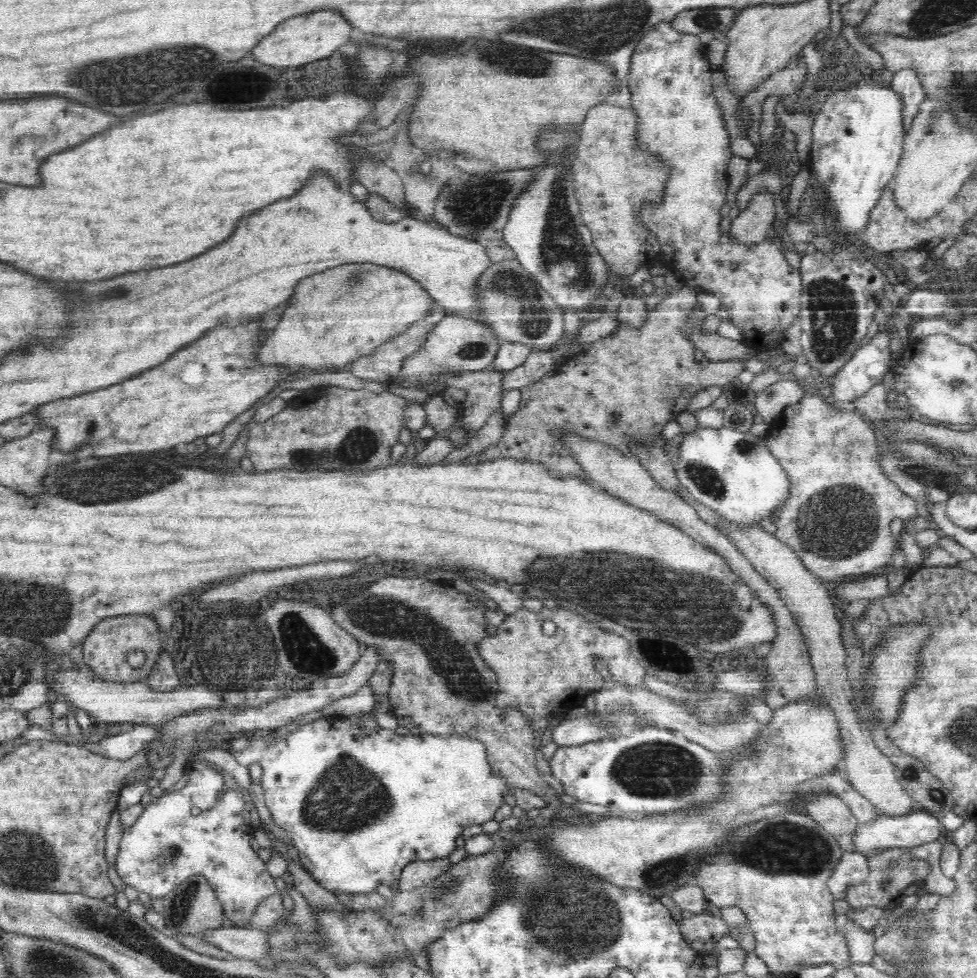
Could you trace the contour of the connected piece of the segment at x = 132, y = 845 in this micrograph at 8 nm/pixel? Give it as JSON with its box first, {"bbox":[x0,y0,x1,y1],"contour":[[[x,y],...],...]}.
{"bbox":[115,760,277,928],"contour":[[[208,760],[189,761],[184,771],[189,776],[186,785],[179,790],[165,792],[156,803],[146,805],[138,820],[123,830],[115,868],[126,885],[132,886],[139,893],[144,892],[150,897],[161,898],[170,894],[190,875],[202,875],[217,894],[218,901],[224,908],[227,924],[238,928],[250,928],[250,916],[256,912],[261,902],[276,894],[277,889],[274,878],[267,871],[266,862],[258,857],[258,853],[250,845],[254,828],[246,825],[242,818],[242,788],[226,788],[221,771],[216,771],[216,764]]]}

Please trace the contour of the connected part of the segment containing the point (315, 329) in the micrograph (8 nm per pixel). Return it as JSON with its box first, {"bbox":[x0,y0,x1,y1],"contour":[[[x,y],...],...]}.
{"bbox":[264,263,435,372],"contour":[[[371,263],[342,264],[320,274],[303,278],[294,288],[290,306],[282,314],[280,324],[264,344],[264,360],[268,364],[308,367],[313,372],[344,370],[357,358],[372,354],[376,347],[404,332],[411,324],[423,320],[435,308],[435,300],[419,281],[396,269]]]}

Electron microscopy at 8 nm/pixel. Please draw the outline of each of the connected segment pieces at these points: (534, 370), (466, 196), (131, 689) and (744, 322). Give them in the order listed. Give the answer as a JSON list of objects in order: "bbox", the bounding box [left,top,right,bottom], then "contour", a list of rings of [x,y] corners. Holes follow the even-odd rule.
[{"bbox":[503,352,562,390],"contour":[[[562,352],[530,353],[524,364],[517,366],[514,370],[503,371],[503,390],[519,389],[546,377],[546,373],[555,368],[554,364],[560,358],[558,354]]]},{"bbox":[432,166,543,264],"contour":[[[536,166],[510,172],[506,170],[506,172],[452,176],[448,184],[444,184],[444,190],[440,191],[440,196],[435,201],[436,208],[432,220],[438,222],[452,236],[472,238],[472,241],[481,244],[492,264],[500,264],[503,260],[515,260],[516,252],[506,250],[506,241],[502,232],[514,202],[518,201],[524,190],[527,190],[526,186],[530,186],[532,180],[535,180],[542,170],[543,168]]]},{"bbox":[51,668,230,728],"contour":[[[60,668],[53,676],[51,686],[52,699],[64,696],[69,708],[75,710],[85,710],[93,720],[99,724],[111,723],[120,724],[131,722],[135,726],[147,725],[152,728],[160,728],[168,720],[174,720],[178,716],[208,710],[208,708],[224,708],[230,705],[218,696],[215,691],[209,690],[207,686],[198,685],[176,687],[172,691],[158,692],[146,686],[146,682],[108,682],[96,679],[88,674]]]},{"bbox":[626,21,802,352],"contour":[[[660,21],[650,32],[643,34],[632,54],[630,77],[626,81],[632,94],[632,108],[640,108],[640,116],[644,116],[644,140],[648,140],[656,152],[672,156],[671,176],[667,182],[668,200],[664,200],[664,208],[660,208],[660,212],[644,212],[644,224],[656,234],[659,242],[670,246],[666,252],[662,248],[662,264],[669,271],[680,273],[685,286],[710,291],[718,296],[722,306],[730,310],[730,320],[742,330],[742,342],[746,348],[761,352],[780,347],[780,342],[784,340],[784,330],[799,318],[802,276],[786,262],[781,246],[772,244],[770,236],[764,238],[764,242],[746,244],[732,239],[728,233],[720,230],[720,210],[730,200],[727,168],[734,155],[729,148],[729,133],[724,128],[721,112],[711,96],[711,74],[707,73],[708,67],[705,45],[698,35],[680,32],[672,27],[670,21]],[[733,263],[738,265],[736,270],[731,268]]]}]

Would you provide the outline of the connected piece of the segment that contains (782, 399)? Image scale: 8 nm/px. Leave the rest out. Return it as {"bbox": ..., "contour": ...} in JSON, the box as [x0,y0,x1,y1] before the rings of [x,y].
{"bbox":[755,380,807,423],"contour":[[[790,380],[777,381],[756,392],[755,406],[758,420],[771,423],[784,412],[784,408],[796,404],[806,393],[807,384]]]}

